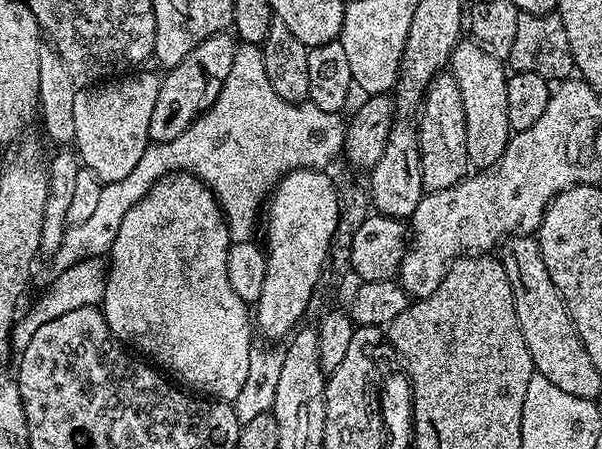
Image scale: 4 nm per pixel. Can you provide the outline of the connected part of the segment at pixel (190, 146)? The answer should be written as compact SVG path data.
M240 42L234 52L234 62L230 68L230 76L226 76L226 84L222 84L222 92L218 96L218 100L214 100L211 106L193 122L190 128L186 128L186 132L182 132L182 136L178 136L169 142L161 142L159 144L149 144L146 152L142 152L142 160L138 160L138 164L134 164L126 176L122 176L122 180L114 180L102 185L102 196L98 200L98 205L91 216L86 220L82 220L82 224L68 226L65 232L65 238L62 240L61 248L55 255L50 258L50 264L53 266L53 271L59 272L70 268L70 264L76 264L78 260L86 260L87 258L98 258L107 255L114 244L114 236L118 236L118 224L122 224L122 216L126 216L126 212L130 212L130 208L134 208L134 204L138 204L138 200L142 200L142 196L148 194L148 190L155 182L165 178L167 174L173 172L191 172L205 183L209 190L216 196L216 201L220 203L220 211L224 213L224 223L228 225L228 237L232 242L247 242L253 237L252 233L256 230L256 217L261 217L262 207L265 205L266 199L271 195L275 185L284 175L289 174L291 170L324 170L328 165L335 160L336 157L341 157L344 149L344 131L346 122L340 114L334 112L322 112L322 108L313 106L311 102L294 103L282 100L282 96L278 96L278 92L274 92L274 88L270 88L270 79L266 77L266 64L262 64L262 49L255 42Z

